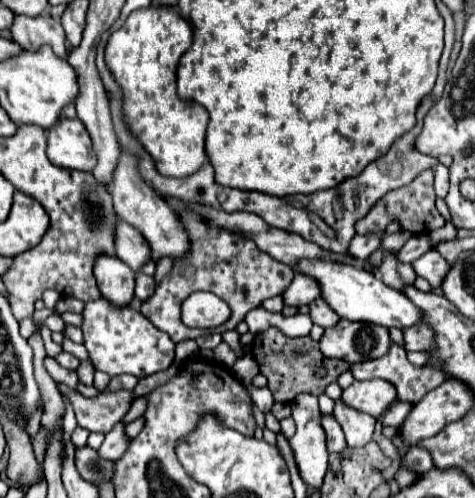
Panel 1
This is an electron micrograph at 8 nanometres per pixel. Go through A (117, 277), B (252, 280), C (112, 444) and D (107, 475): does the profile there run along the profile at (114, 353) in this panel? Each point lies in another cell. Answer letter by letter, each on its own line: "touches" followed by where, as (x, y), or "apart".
A: touches (112, 304)
B: touches (157, 327)
C: apart
D: apart

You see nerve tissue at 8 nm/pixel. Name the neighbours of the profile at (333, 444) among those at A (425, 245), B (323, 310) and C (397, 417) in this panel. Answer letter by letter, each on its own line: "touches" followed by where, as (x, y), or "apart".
A: apart
B: apart
C: apart

